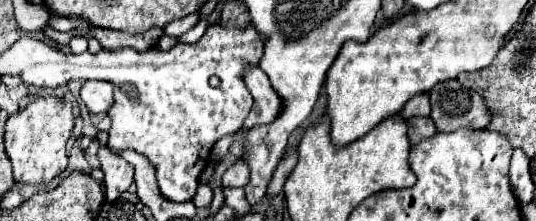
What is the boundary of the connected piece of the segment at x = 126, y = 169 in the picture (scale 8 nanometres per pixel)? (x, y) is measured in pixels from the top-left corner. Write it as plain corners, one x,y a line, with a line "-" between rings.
108,148
98,150
98,158
104,170
104,190
106,190
106,200
114,202
122,192
128,190
128,186
134,180
134,166
122,160
120,156
112,154

